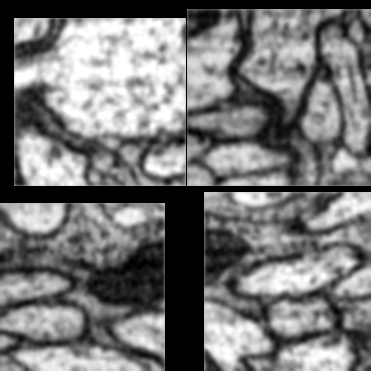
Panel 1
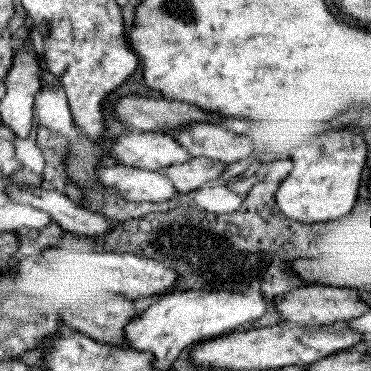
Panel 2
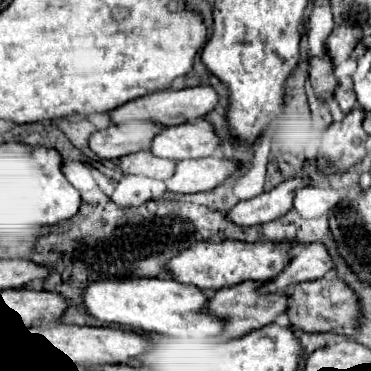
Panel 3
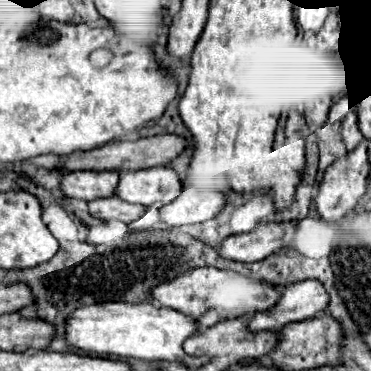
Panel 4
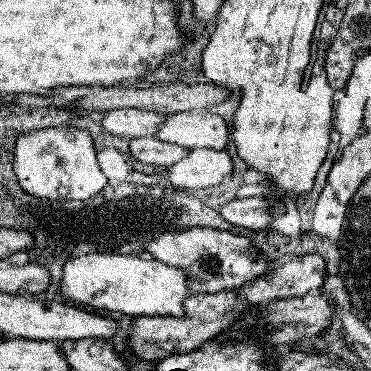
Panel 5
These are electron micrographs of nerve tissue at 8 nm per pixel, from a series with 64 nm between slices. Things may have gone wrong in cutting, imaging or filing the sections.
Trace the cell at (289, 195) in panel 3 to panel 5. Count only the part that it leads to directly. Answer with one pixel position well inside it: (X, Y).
(251, 214)

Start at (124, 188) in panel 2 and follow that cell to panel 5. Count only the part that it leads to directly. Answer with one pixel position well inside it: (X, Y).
(203, 168)

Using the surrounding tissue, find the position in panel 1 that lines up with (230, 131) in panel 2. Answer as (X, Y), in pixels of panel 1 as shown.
(153, 148)

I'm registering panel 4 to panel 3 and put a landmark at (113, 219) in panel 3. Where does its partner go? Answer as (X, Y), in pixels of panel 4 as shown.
(118, 245)

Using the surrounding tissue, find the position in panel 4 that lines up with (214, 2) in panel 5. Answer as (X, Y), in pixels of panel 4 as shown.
(185, 55)

